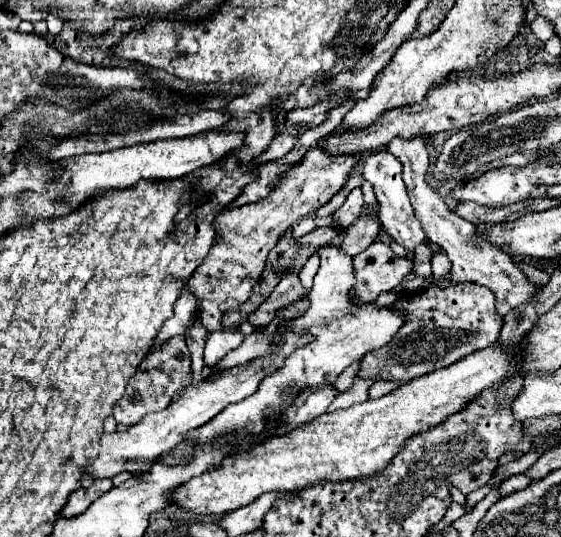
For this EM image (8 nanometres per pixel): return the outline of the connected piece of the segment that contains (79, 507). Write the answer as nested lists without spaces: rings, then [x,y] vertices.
[[[80,488],[80,490],[76,490],[76,492],[70,494],[68,504],[62,508],[60,516],[66,516],[66,518],[78,516],[78,514],[82,514],[98,498],[100,498],[100,492],[94,492],[90,488]]]

